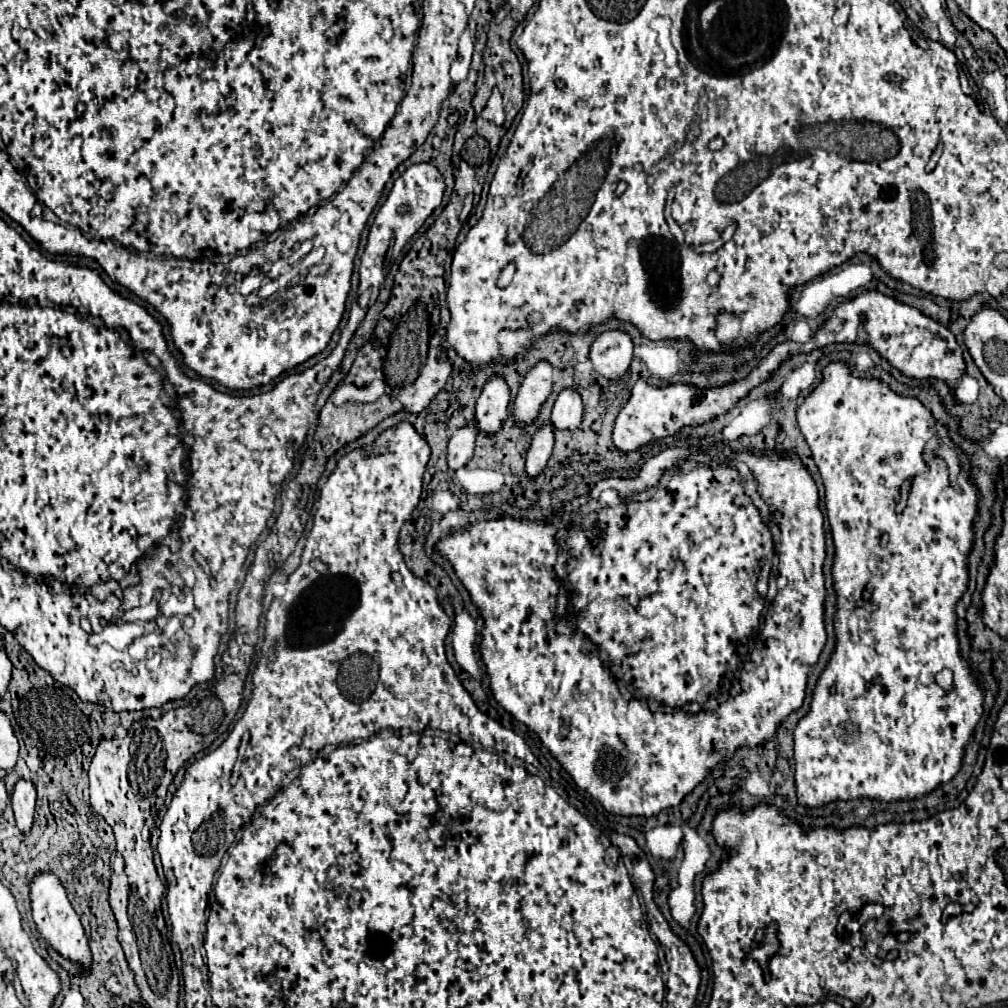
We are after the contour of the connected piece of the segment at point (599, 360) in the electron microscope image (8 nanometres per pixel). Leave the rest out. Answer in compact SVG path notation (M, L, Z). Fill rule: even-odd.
M604 332L594 340L590 348L590 360L598 374L608 380L620 380L626 376L634 358L632 350L634 346L626 332Z

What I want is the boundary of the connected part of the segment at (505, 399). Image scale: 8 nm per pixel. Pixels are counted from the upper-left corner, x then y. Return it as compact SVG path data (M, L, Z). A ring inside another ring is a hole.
M492 376L476 402L474 416L476 430L488 436L496 434L508 418L508 402L510 402L508 384L500 376Z

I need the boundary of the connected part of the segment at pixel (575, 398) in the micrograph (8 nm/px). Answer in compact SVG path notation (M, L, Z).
M566 388L558 394L552 408L552 424L556 430L578 430L582 422L582 398L576 390Z

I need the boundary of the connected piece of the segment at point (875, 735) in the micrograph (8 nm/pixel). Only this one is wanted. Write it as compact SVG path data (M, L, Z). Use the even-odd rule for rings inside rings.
M828 364L822 372L824 380L822 384L808 394L802 404L798 406L798 426L812 450L814 462L820 470L824 488L826 488L826 510L828 520L832 528L832 540L834 540L834 566L832 566L832 578L834 578L834 590L836 590L836 618L834 618L834 632L836 632L836 648L822 670L818 684L812 694L810 710L804 718L800 718L796 730L794 730L794 758L796 758L796 790L798 790L798 802L802 806L822 806L830 800L850 800L850 798L872 798L872 800L910 800L920 798L932 792L938 784L948 782L954 778L954 774L960 770L962 754L966 744L970 742L974 734L974 726L980 720L982 714L982 690L976 684L976 678L970 674L968 662L958 652L958 638L956 638L956 602L964 594L968 586L968 554L972 550L972 520L978 510L978 492L968 482L968 460L964 460L962 472L958 474L953 486L948 482L948 470L942 460L934 460L930 466L922 462L922 448L924 444L934 437L941 437L949 445L953 445L948 437L946 426L938 429L934 434L930 428L934 426L934 418L922 404L910 404L910 398L900 396L892 392L886 384L880 380L866 380L866 378L854 378L846 364ZM908 476L912 476L912 490L908 506L902 514L894 512L896 498L900 496L900 486ZM942 668L950 668L954 672L952 688L948 692L940 694L940 686L934 680L934 674L938 674Z

